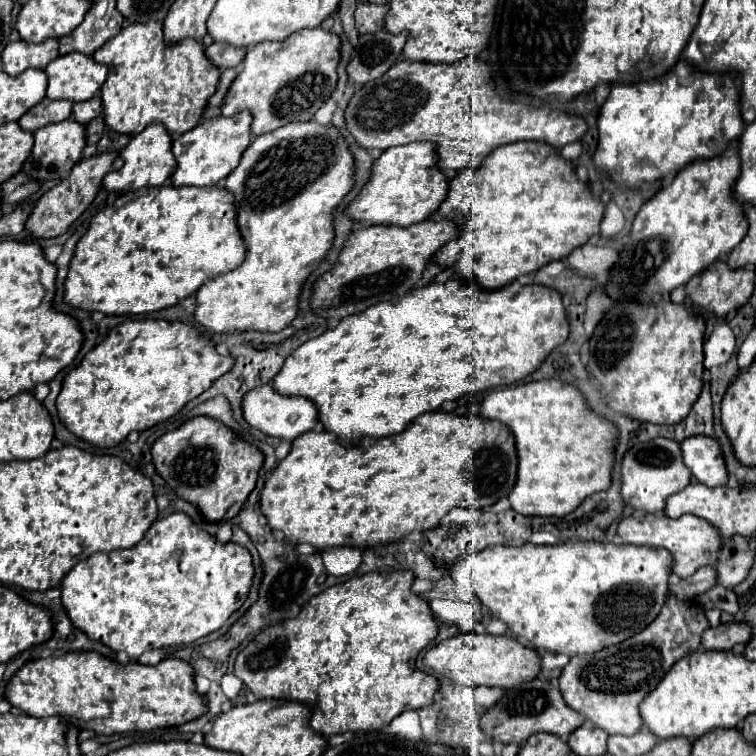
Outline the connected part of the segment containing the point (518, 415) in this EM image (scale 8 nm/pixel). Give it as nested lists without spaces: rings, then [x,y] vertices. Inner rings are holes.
[[[534,380],[490,390],[480,402],[482,420],[506,424],[516,440],[518,476],[508,494],[510,506],[522,516],[566,516],[580,502],[610,486],[616,428],[584,406],[584,396],[562,380]]]

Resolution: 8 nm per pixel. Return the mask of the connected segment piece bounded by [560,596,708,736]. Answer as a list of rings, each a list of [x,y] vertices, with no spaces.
[[[670,596],[656,620],[642,632],[634,634],[630,640],[594,654],[572,658],[564,666],[560,678],[560,692],[564,702],[608,734],[636,734],[642,726],[638,704],[654,690],[658,678],[662,680],[680,658],[700,648],[700,634],[706,628],[708,620],[696,600],[680,602]]]

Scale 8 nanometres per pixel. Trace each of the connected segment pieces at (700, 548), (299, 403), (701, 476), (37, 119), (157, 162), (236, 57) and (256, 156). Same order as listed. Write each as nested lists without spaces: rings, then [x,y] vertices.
[[[642,514],[642,516],[630,516],[624,518],[618,526],[618,536],[624,544],[636,544],[636,546],[660,546],[666,548],[672,554],[672,574],[680,578],[692,576],[700,566],[712,564],[718,558],[720,548],[720,536],[718,532],[702,518],[684,514],[676,520],[660,516],[660,514]]]
[[[268,384],[262,388],[254,388],[254,392],[246,392],[246,396],[242,400],[242,414],[244,414],[244,420],[252,428],[256,428],[268,436],[280,438],[280,440],[294,440],[300,434],[310,432],[318,426],[318,412],[310,400],[300,398],[300,396],[292,396],[292,398],[278,396],[272,390],[272,386],[268,386]]]
[[[690,436],[682,444],[684,466],[692,472],[692,478],[710,488],[724,486],[728,480],[726,466],[720,454],[720,446],[714,438]]]
[[[44,98],[38,106],[30,108],[20,120],[20,128],[26,130],[26,132],[36,132],[48,124],[54,124],[54,122],[62,122],[66,118],[70,118],[70,112],[72,112],[72,102],[70,100],[50,100],[50,98]]]
[[[150,124],[140,134],[134,134],[130,138],[130,142],[126,144],[126,148],[118,152],[118,156],[124,160],[124,166],[120,170],[108,172],[102,180],[102,188],[106,192],[114,192],[114,194],[162,186],[176,168],[176,160],[170,152],[170,136],[168,136],[166,128],[162,128],[158,124]]]
[[[210,44],[206,50],[206,58],[216,66],[216,68],[236,68],[242,64],[244,58],[244,48],[234,48],[230,44]]]
[[[286,124],[274,132],[268,132],[266,136],[254,138],[254,142],[242,154],[238,168],[226,178],[224,184],[230,194],[238,196],[238,200],[234,202],[236,222],[246,244],[246,258],[238,268],[198,288],[198,292],[194,294],[194,322],[204,326],[212,334],[282,332],[282,328],[288,328],[296,316],[300,286],[332,246],[334,228],[330,214],[352,186],[352,166],[354,158],[348,152],[344,138],[330,124]]]

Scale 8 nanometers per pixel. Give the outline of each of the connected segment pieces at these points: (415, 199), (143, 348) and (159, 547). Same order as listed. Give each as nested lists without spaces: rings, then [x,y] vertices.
[[[412,142],[384,150],[370,168],[370,178],[346,208],[346,216],[368,224],[410,226],[438,210],[448,192],[448,178],[436,166],[436,150],[430,142]]]
[[[126,320],[112,328],[108,336],[92,348],[80,366],[70,370],[62,382],[56,410],[60,422],[80,440],[98,448],[118,446],[130,432],[152,428],[182,410],[182,406],[200,396],[210,384],[232,368],[234,360],[216,352],[212,342],[200,336],[192,326],[166,320]]]
[[[174,512],[156,520],[144,538],[128,550],[90,556],[78,562],[62,580],[62,606],[70,622],[90,640],[102,642],[116,652],[126,652],[138,660],[142,652],[190,644],[210,632],[216,632],[236,612],[250,590],[254,576],[252,556],[240,544],[220,544],[216,538],[200,530],[186,514]]]

